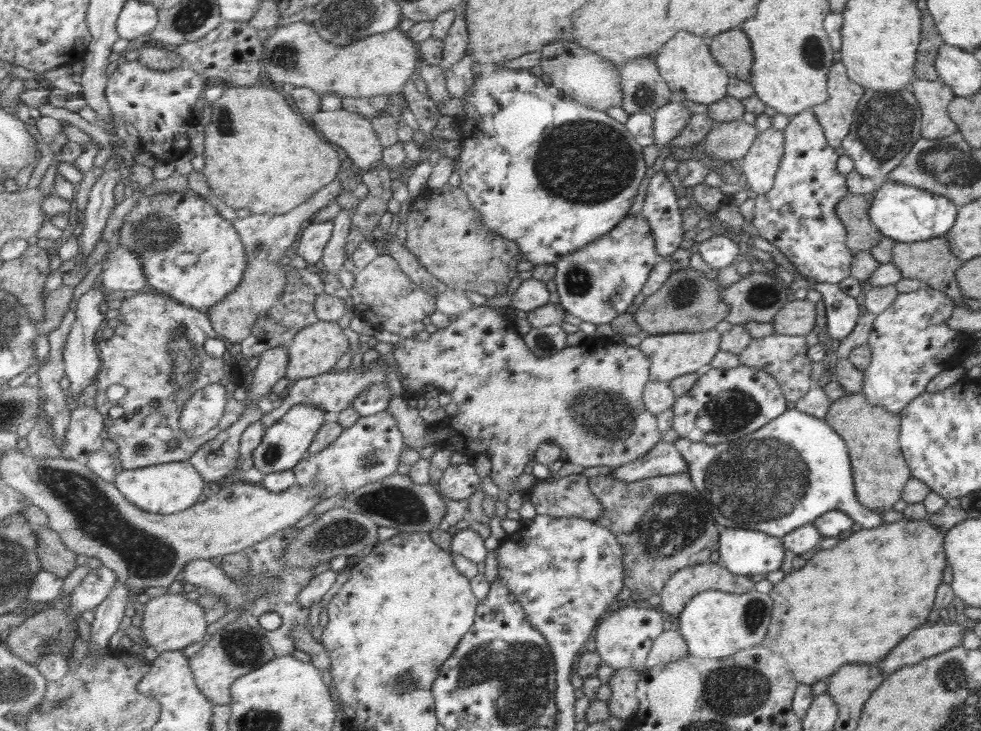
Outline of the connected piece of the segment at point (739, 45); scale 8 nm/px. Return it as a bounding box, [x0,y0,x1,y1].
[708,27,753,80]

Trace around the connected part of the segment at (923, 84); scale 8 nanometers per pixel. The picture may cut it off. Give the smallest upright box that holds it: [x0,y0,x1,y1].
[908,78,958,140]

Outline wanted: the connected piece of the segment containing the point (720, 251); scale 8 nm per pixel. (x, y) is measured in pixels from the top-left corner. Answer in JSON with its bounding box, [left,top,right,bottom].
[693,234,740,270]

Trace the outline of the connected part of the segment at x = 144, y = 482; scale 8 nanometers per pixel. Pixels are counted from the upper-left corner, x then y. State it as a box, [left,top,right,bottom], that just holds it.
[118,460,207,514]

